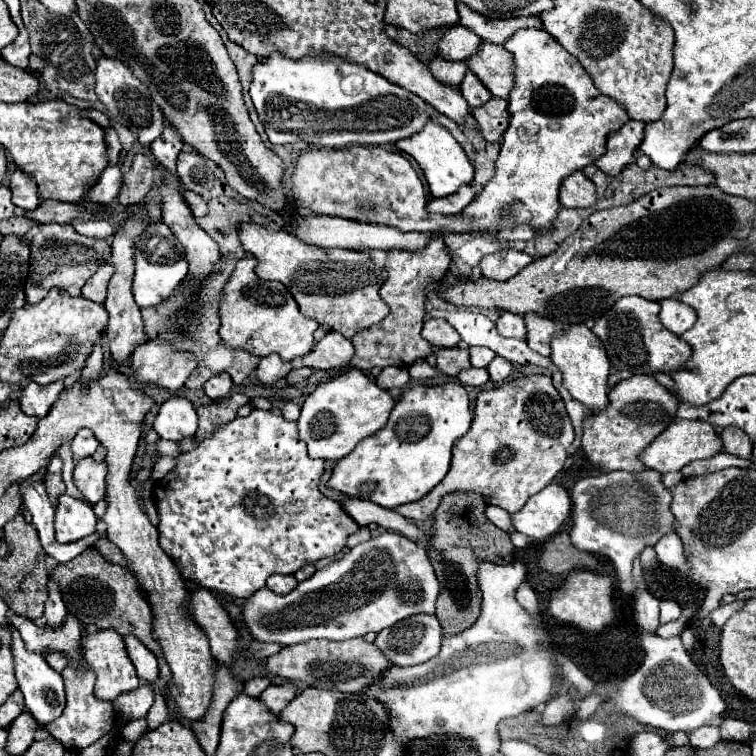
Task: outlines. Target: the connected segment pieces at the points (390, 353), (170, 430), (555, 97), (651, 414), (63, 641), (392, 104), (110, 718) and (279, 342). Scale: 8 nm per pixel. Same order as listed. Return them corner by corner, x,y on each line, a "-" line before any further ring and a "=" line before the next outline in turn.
433,240
433,244
425,246
425,252
389,252
387,258
387,282
379,290
385,304
389,304
389,314
379,324
357,332
351,342
355,346
355,356
351,358
351,366
369,370
373,366
399,366
409,368
415,360
427,358
433,354
433,346
421,338
423,316
425,316
425,296
433,290
449,270
449,252
445,250
443,240
=
181,396
169,398
167,402
161,404
153,422
153,430
163,440
173,440
173,442
193,436
197,430
197,414
193,404
=
523,28
515,32
505,44
505,50
513,54
513,76
515,86
509,96
511,122
503,134
499,158
495,160
493,178
481,188
473,202
461,212
471,222
475,234
497,234
503,228
515,228
519,224
531,224
535,230
553,232
555,218
559,214
559,188
567,176
583,170
605,152
605,142
611,132
621,128
627,114
625,110
601,90
595,88
593,80
585,74
577,58
573,58
557,40
553,40
541,28
=
635,374
631,378
625,378
615,384
607,396
607,408
583,420
583,452
599,470
599,474
613,470
627,470
635,474
647,470
647,466
641,464
639,454
675,420
679,406
677,396
661,386
651,374
=
9,616
9,624
15,626
25,642
25,648
29,652
49,654
49,652
67,652
73,656
75,662
79,662
79,640
81,640
81,622
73,616
65,616
65,624
57,628
39,626
37,622
25,618
25,616
=
329,54
289,60
269,56
253,68
251,100
265,126
271,144
307,142
321,148
345,148
351,144
395,144
423,130
431,120
431,106
413,92
359,64
347,64
=
65,668
61,675
64,680
65,694
67,694
67,706
65,706
63,714
57,720
53,720
53,724
47,724
45,728
57,740
61,740
61,744
67,750
87,748
89,744
97,742
101,736
105,736
113,730
113,726
115,726
113,706
111,706
111,702
103,702
103,700
97,700
93,696
95,676
91,670
87,670
87,668
=
253,258
237,262
235,272
221,296
219,336
227,346
247,350
259,358
269,356
271,352
279,354
283,362
303,358
313,350
313,332
319,328
317,320
305,318
299,312
297,302
289,296
289,290
283,284
259,280
255,266
257,262

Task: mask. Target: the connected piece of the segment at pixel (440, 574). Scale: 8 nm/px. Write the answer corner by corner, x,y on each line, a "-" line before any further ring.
453,492
441,498
435,510
435,522
431,526
431,540
427,556
435,568
441,592
437,598
437,618
447,634
457,634
469,628
479,618
481,592
475,580
475,560
489,560
495,564
507,564
515,556
513,544
507,540
507,532
491,524
485,514
485,504
475,492

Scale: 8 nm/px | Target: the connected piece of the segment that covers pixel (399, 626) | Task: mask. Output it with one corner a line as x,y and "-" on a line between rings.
417,614
397,622
393,628
381,630
375,638
375,646
393,666
415,666
439,654
441,638
437,618

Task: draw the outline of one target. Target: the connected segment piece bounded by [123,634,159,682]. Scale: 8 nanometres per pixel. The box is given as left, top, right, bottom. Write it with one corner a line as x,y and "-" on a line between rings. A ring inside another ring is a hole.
125,634
123,640
125,640
127,654
129,654
133,666
137,668
137,676
139,676
141,680
145,680
145,682
155,682
155,680
157,680
157,672
159,672
155,654
149,652
135,636

